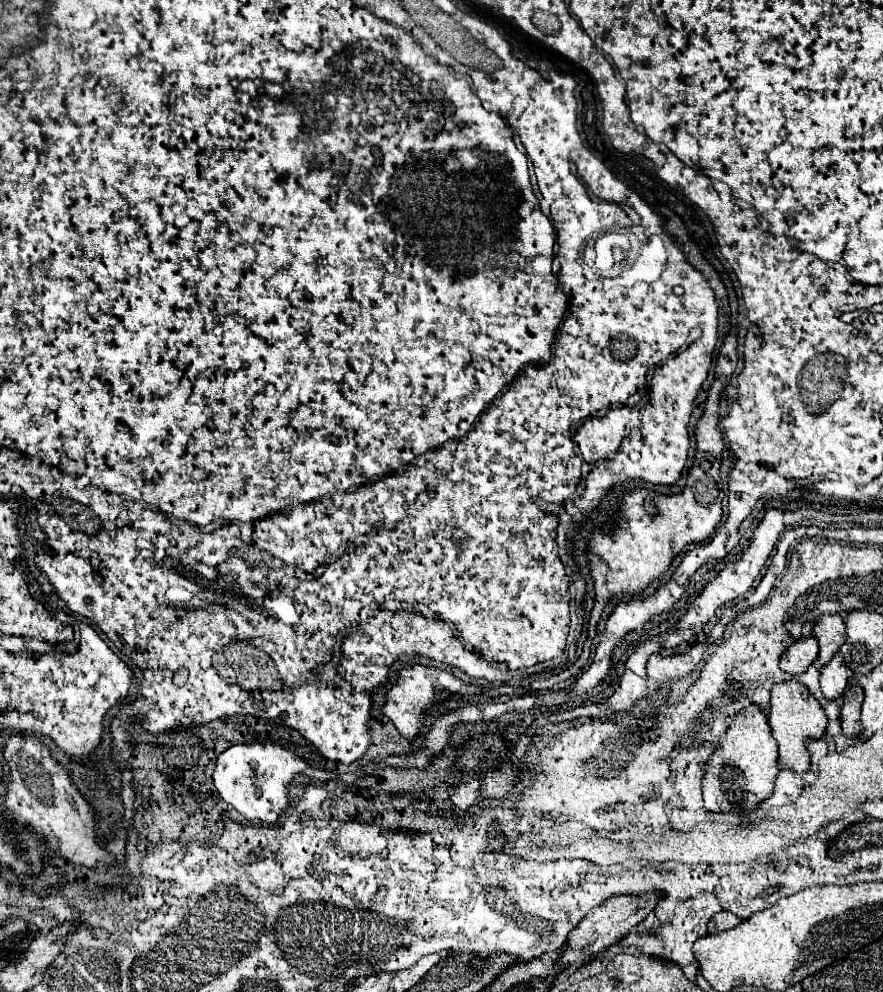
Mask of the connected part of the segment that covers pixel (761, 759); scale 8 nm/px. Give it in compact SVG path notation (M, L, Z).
M758 705L746 707L740 715L734 717L728 731L714 747L712 755L706 761L702 775L702 795L704 807L714 813L726 813L732 809L748 811L754 809L760 801L772 795L774 779L778 775L778 745L770 733L768 717Z

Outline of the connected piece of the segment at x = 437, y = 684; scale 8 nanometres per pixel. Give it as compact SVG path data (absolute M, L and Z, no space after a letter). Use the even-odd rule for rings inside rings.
M408 665L408 667L402 667L398 671L394 685L386 693L386 703L382 705L382 715L386 715L396 725L396 729L408 741L412 741L418 735L424 711L433 704L435 696L441 694L449 695L450 692L450 694L458 694L464 697L465 695L476 695L481 691L485 690L480 690L480 687L475 684L464 683L449 671L442 671L442 669L436 669L436 667L424 667L424 665Z

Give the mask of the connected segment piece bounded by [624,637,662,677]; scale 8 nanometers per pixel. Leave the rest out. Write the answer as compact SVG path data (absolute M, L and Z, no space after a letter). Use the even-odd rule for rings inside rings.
M652 637L652 639L640 643L640 645L634 649L634 653L626 659L624 665L626 665L630 671L634 671L636 675L644 677L644 675L646 675L646 661L648 661L648 655L660 653L660 651L662 651L662 645L660 645L658 637Z

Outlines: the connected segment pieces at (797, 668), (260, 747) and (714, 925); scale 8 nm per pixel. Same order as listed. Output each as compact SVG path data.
M808 635L796 643L792 643L784 655L780 657L780 669L792 675L800 675L808 669L810 663L818 657L818 641L814 635Z
M254 741L232 745L224 753L220 753L216 759L212 779L220 797L226 803L230 803L236 811L240 811L246 819L262 819L274 823L280 811L288 805L288 791L286 791L288 783L300 772L306 773L311 779L321 779L321 782L332 778L331 772L308 765L306 759L302 759L300 755L278 743Z
M720 911L720 913L716 913L712 919L710 919L710 923L708 923L708 933L720 933L720 931L726 931L726 929L732 929L732 927L736 927L740 923L740 917L736 917L736 915L732 915L730 911Z

